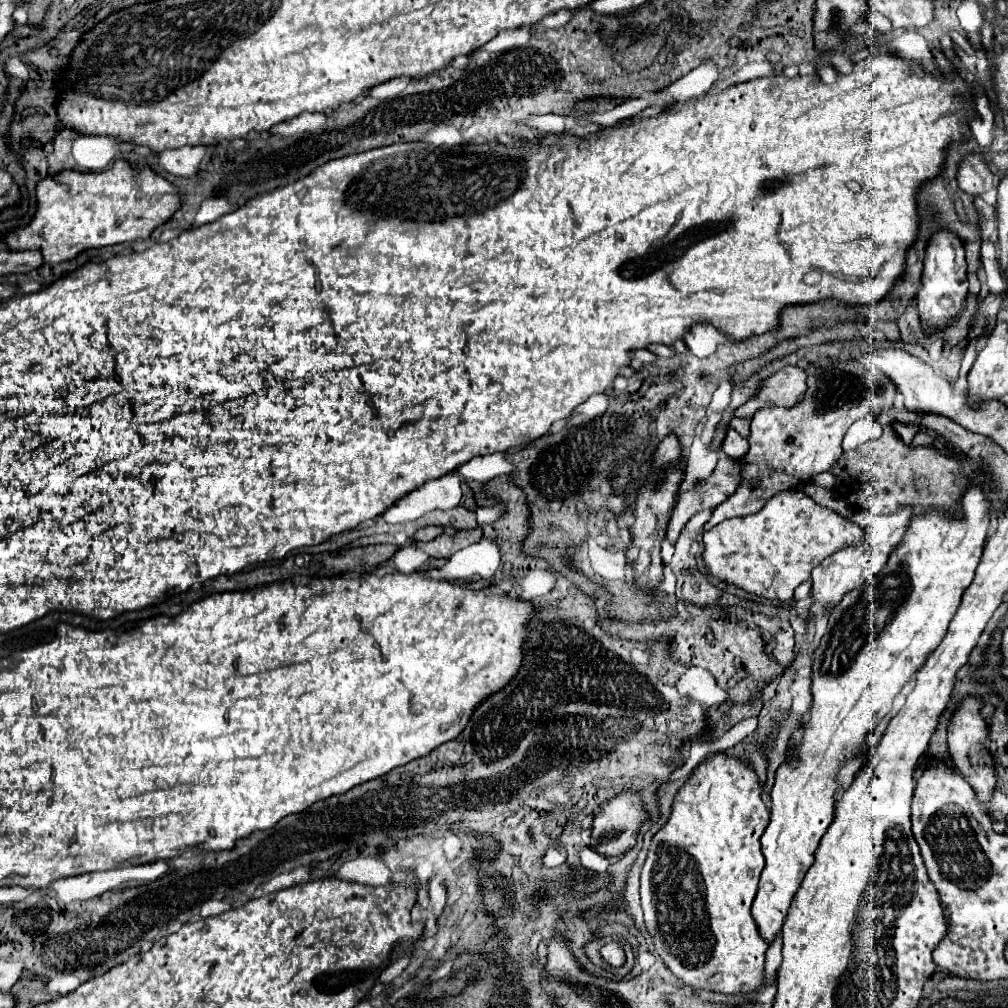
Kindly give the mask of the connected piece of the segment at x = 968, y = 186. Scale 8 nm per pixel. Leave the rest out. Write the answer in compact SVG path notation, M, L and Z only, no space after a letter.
M980 154L966 158L960 164L960 172L958 172L958 182L960 188L968 194L974 196L982 196L986 190L992 190L994 186L994 176L988 170L988 164L982 160Z

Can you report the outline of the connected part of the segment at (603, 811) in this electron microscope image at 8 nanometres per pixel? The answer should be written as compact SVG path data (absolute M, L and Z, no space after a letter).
M624 788L622 792L618 792L614 798L602 802L598 806L598 812L594 814L594 822L592 822L592 832L590 832L590 848L594 852L598 852L604 858L618 858L624 852L628 852L630 848L636 846L636 838L638 832L642 828L642 824L650 818L642 798L638 792L634 792L632 788Z

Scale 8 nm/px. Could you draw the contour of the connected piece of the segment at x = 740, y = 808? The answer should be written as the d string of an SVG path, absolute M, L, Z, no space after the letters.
M722 752L710 756L706 762L702 762L692 778L684 784L684 788L678 792L674 808L672 808L672 816L666 822L666 826L652 838L650 850L648 850L648 858L642 866L642 878L640 878L640 896L642 896L642 908L644 908L644 920L648 926L648 932L654 938L656 944L656 952L662 956L662 960L666 962L666 966L680 978L684 980L686 986L692 988L708 988L714 992L724 992L724 994L738 994L738 992L754 992L764 984L764 952L768 948L766 940L760 936L758 926L750 914L750 906L754 902L756 890L758 890L758 878L760 872L764 868L764 856L760 852L760 836L764 832L764 828L768 826L770 814L764 806L764 800L760 798L760 784L758 784L758 776L756 772L742 764L740 760L734 760Z

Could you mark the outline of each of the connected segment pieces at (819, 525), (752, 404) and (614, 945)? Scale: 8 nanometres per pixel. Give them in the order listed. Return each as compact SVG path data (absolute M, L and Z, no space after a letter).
M784 490L774 494L760 512L726 520L704 532L704 562L716 578L736 584L750 594L790 600L796 586L810 580L812 568L836 548L858 544L860 536L864 532L856 524L816 504L802 490Z
M786 366L772 378L768 378L762 386L762 390L744 406L736 410L738 418L752 418L758 410L768 406L784 406L792 408L796 406L808 390L806 384L806 372L796 366Z
M608 942L600 948L600 956L604 958L604 962L612 968L620 968L626 962L626 954L624 948L618 942Z

